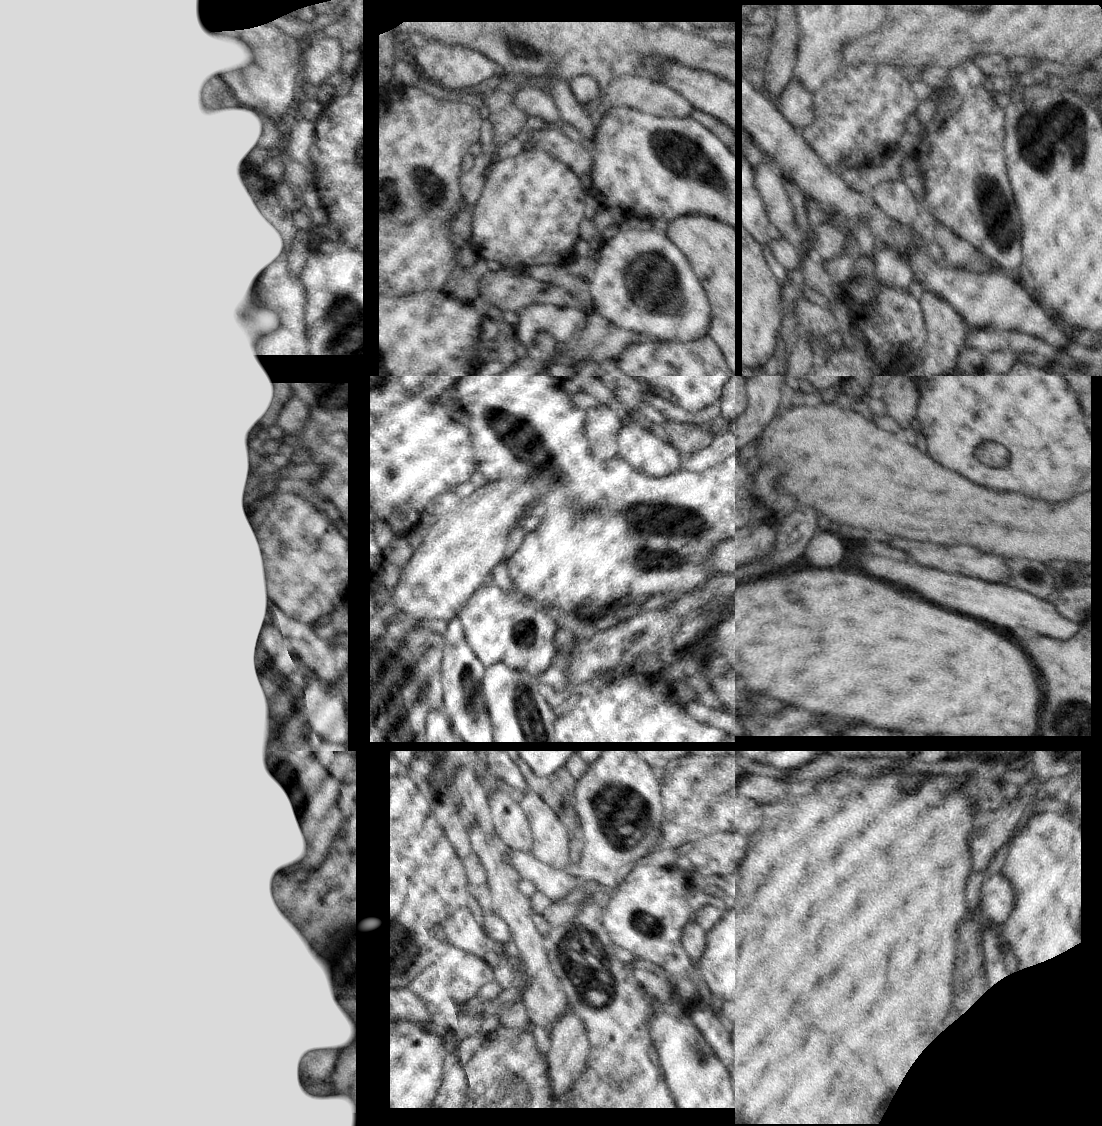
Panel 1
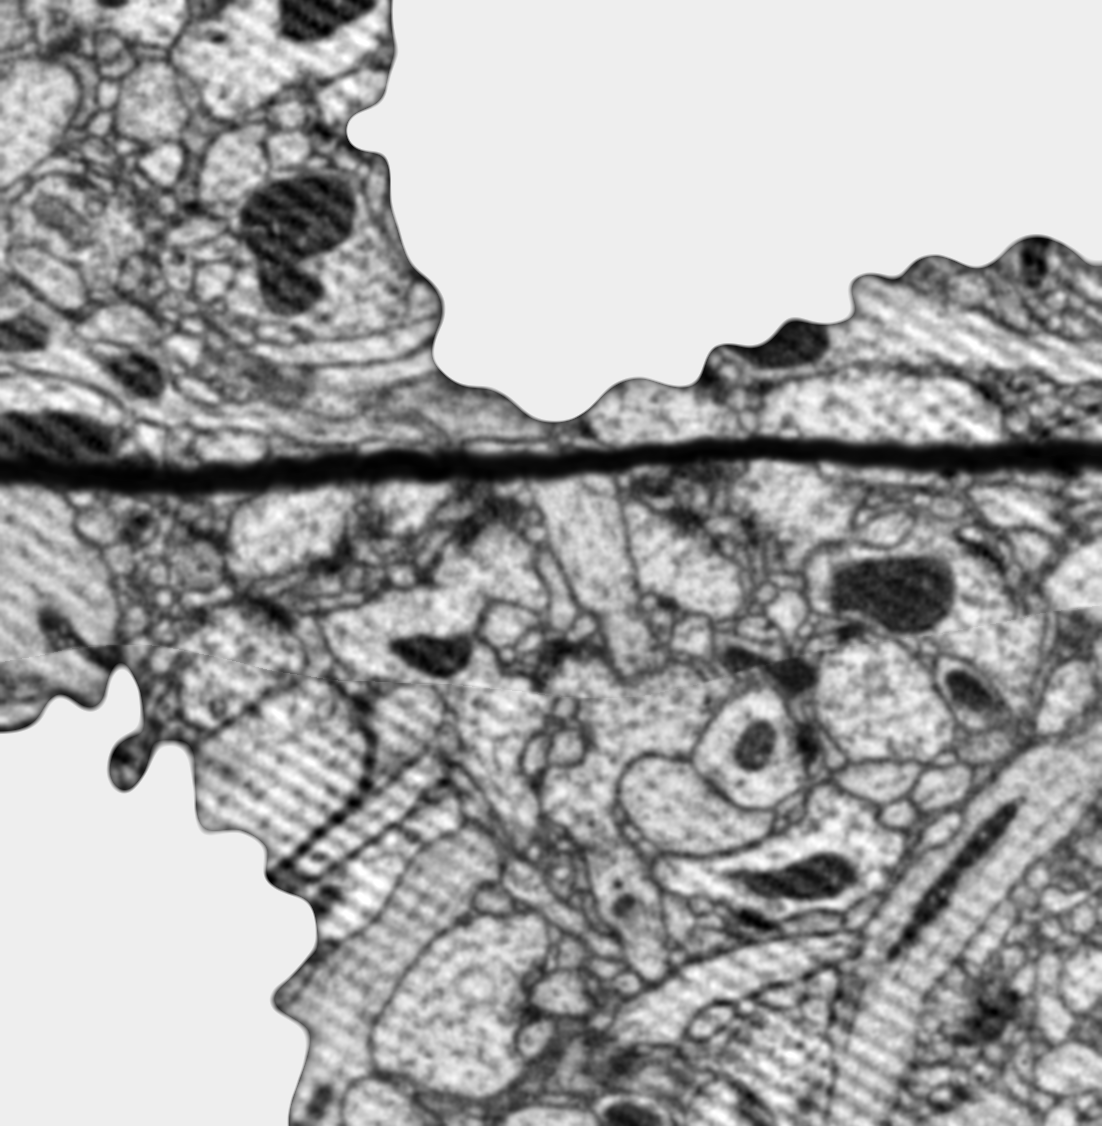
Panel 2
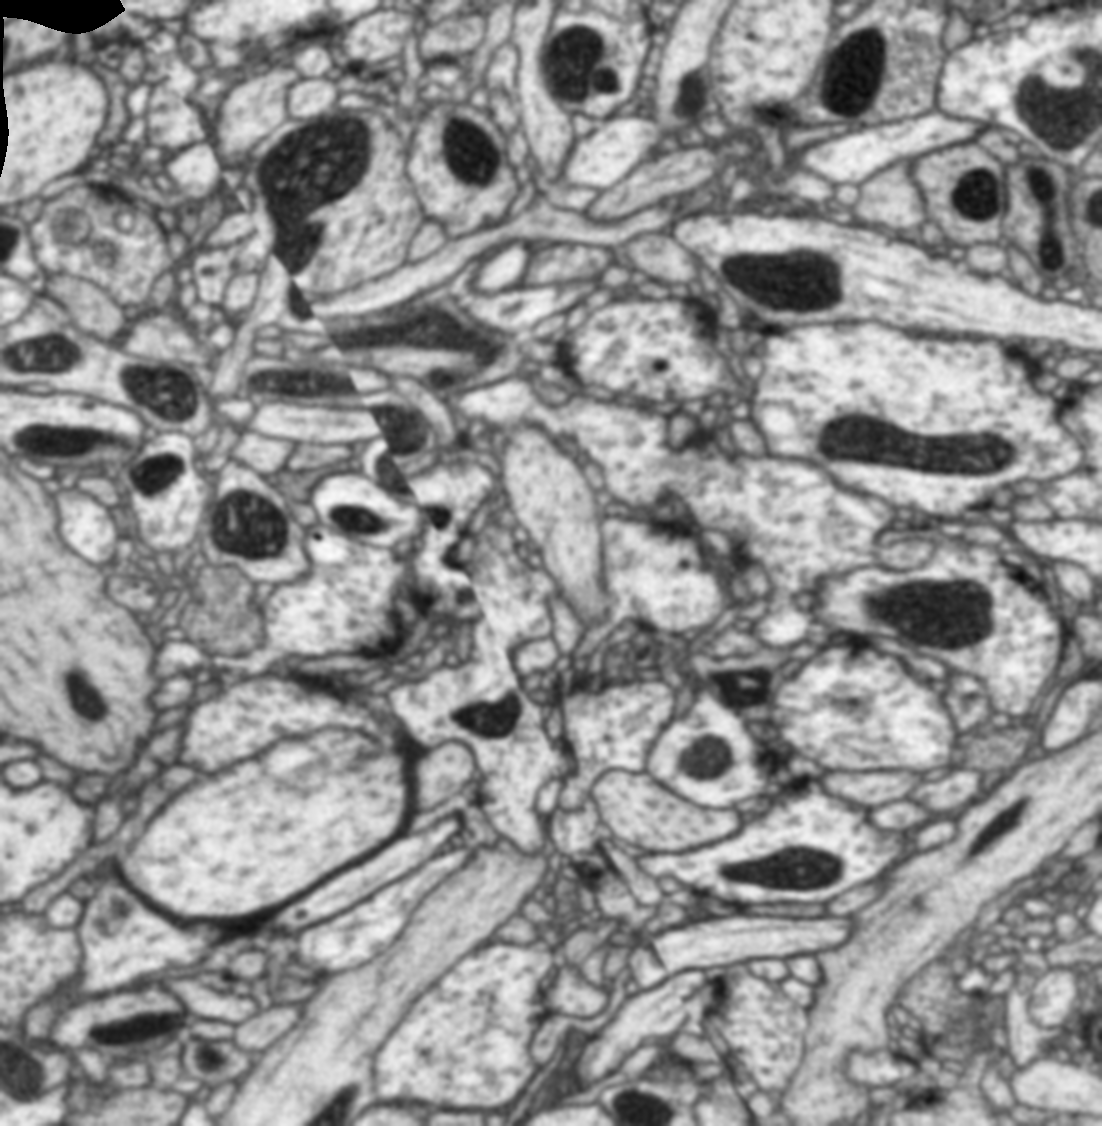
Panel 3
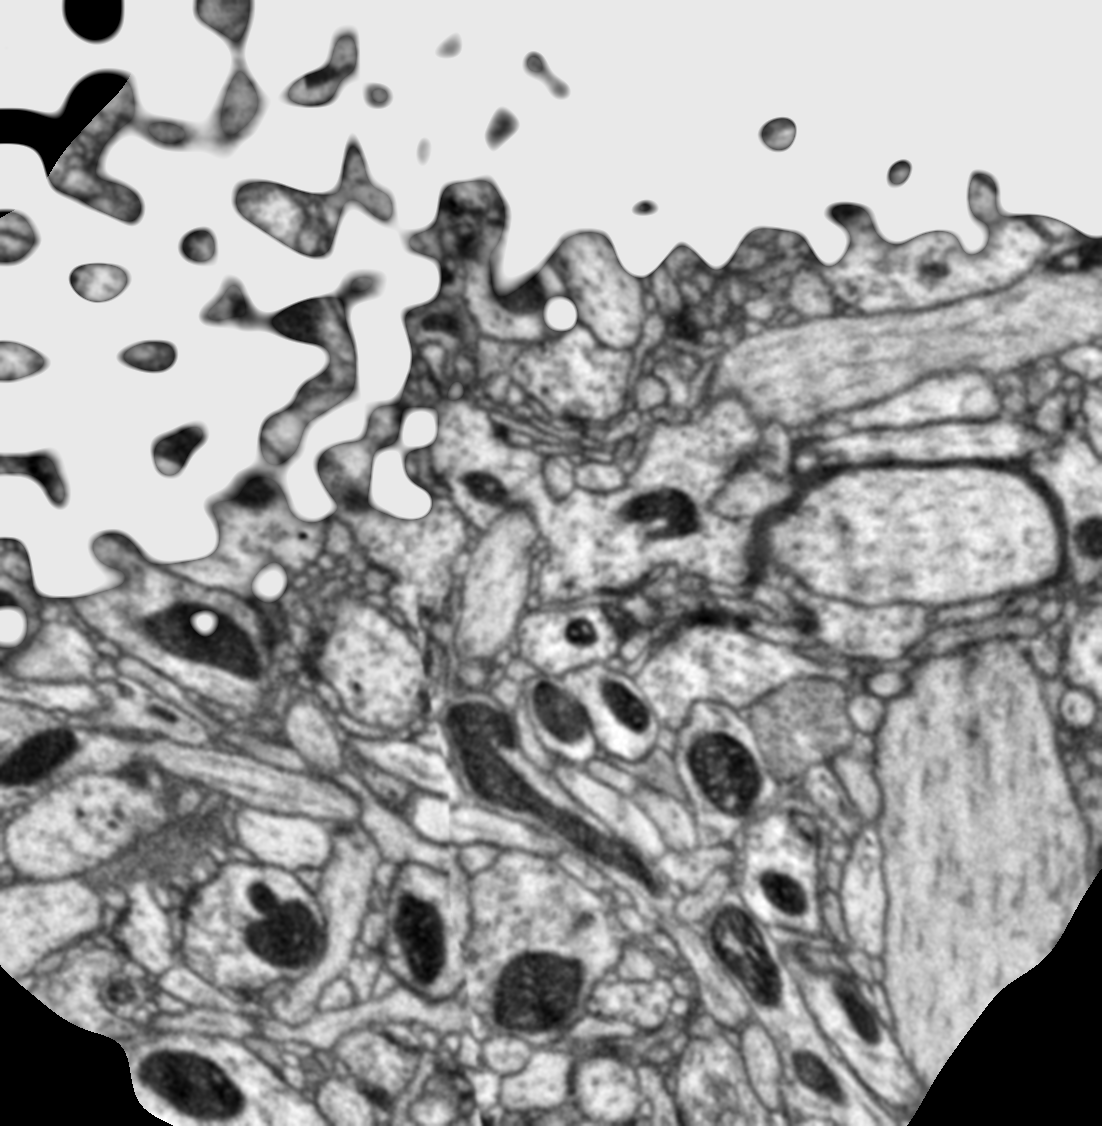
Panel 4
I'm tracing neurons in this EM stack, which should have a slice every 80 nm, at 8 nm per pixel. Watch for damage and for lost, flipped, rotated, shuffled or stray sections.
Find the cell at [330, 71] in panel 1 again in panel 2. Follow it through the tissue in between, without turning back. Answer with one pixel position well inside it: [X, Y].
[1032, 550]

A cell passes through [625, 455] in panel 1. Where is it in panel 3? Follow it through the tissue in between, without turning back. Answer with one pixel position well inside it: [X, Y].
[541, 655]

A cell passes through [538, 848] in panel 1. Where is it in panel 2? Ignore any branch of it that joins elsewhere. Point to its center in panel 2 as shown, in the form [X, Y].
[241, 452]

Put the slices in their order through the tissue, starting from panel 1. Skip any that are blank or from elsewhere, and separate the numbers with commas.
1, 4, 3, 2

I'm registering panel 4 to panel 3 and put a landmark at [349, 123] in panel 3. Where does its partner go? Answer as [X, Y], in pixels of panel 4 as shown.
[497, 1014]

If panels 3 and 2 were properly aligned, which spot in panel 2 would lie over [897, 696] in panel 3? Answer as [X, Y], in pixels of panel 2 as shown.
[907, 679]

